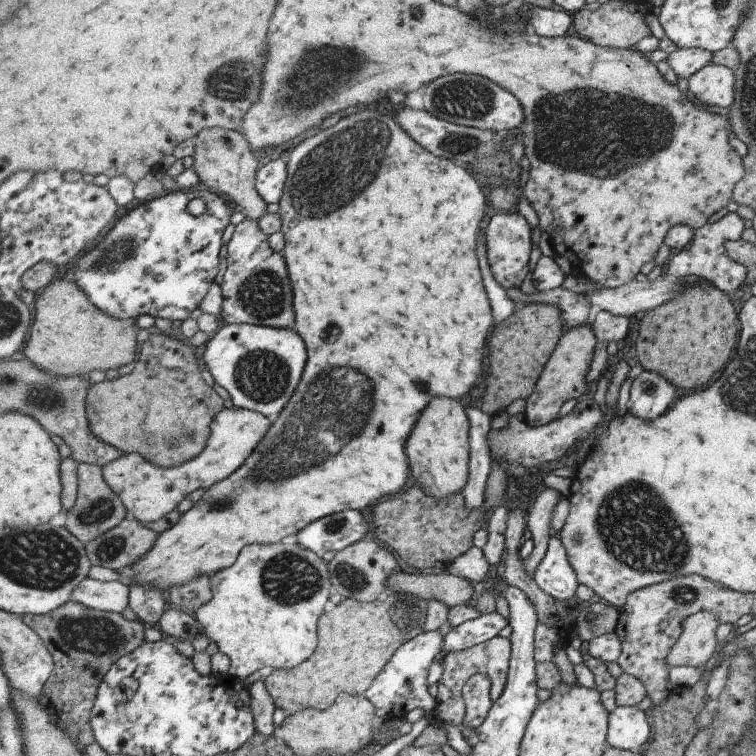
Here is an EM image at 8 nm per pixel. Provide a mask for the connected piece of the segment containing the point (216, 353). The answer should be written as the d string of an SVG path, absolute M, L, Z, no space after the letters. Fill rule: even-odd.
M227 323L200 349L203 364L230 395L234 406L276 419L292 401L308 365L303 338L294 328Z

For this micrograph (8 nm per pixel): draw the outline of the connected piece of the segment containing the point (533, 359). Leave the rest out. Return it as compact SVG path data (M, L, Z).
M524 304L509 320L497 324L491 331L491 360L483 393L482 409L492 417L507 410L514 400L527 400L536 390L545 364L564 336L561 310L550 304Z

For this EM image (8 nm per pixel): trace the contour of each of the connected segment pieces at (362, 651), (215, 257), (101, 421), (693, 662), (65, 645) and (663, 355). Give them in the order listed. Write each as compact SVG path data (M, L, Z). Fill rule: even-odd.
M385 592L371 602L344 599L333 610L329 610L325 618L321 618L321 642L317 646L317 654L313 654L315 660L309 658L309 662L293 670L274 669L266 675L265 686L274 706L291 715L308 708L325 710L345 690L357 696L365 694L393 654L424 632L428 608L429 601L414 594L398 592Z
M205 186L171 191L151 202L139 203L101 238L101 242L97 242L76 261L71 270L73 280L99 310L104 310L113 318L137 320L138 316L149 314L154 318L168 318L178 325L190 318L191 312L201 308L212 285L220 281L219 250L223 248L223 234L231 224L229 218L236 211L231 199L209 191ZM193 198L200 198L206 205L204 213L199 216L189 212Z
M167 333L153 334L142 344L137 366L129 376L94 384L88 394L88 417L97 438L119 448L123 455L139 453L149 462L161 468L175 468L193 458L197 458L213 436L212 422L222 411L223 398L215 394L212 387L205 384L195 349L182 337L171 338Z
M711 612L693 614L683 622L683 632L668 653L668 668L672 666L703 666L708 664L716 650L715 628L717 618Z
M73 600L51 614L31 614L23 619L44 639L53 658L57 658L55 678L59 684L65 684L65 694L69 692L69 700L63 702L69 706L69 712L75 720L91 720L101 682L119 658L131 654L145 642L147 627L137 618L127 620L119 613L92 609Z
M712 283L685 286L685 290L673 296L669 302L659 304L655 310L645 312L639 322L639 334L635 343L643 370L653 370L657 374L664 375L678 389L679 394L682 390L689 392L707 384L709 378L717 370L721 370L728 361L738 336L736 312L728 297L727 293L721 292Z

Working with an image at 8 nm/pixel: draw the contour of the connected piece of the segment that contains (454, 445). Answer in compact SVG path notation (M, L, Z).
M433 396L408 438L408 462L412 467L414 484L419 484L427 496L443 500L449 494L461 493L468 486L472 460L471 432L472 422L469 422L464 401Z

